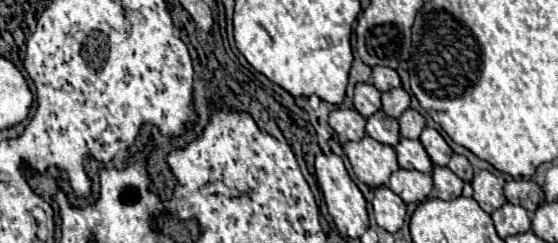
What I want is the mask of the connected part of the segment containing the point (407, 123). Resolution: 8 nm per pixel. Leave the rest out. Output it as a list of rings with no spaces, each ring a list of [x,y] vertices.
[[[407,109],[399,119],[399,127],[401,127],[401,135],[405,139],[419,139],[421,131],[425,129],[425,119],[419,111]]]

